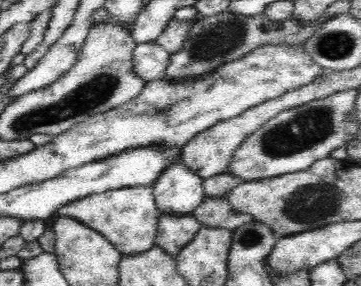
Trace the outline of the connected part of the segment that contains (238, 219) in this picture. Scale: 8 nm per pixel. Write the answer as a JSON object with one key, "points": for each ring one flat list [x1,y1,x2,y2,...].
{"points":[[226,196,224,198,205,197,203,203,194,211,193,216,201,226,221,227,221,229,232,231,254,220,247,213,236,213,232,210]]}

